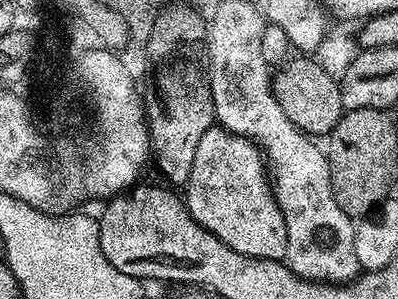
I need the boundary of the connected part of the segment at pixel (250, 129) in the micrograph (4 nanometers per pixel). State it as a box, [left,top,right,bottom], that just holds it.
[209,67,360,282]

